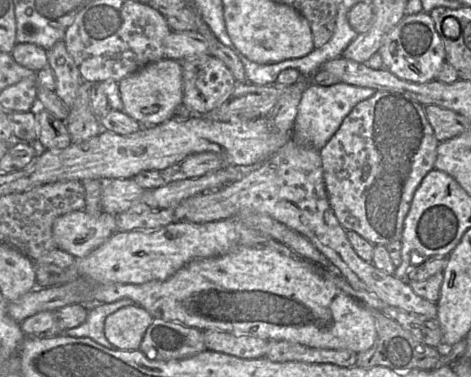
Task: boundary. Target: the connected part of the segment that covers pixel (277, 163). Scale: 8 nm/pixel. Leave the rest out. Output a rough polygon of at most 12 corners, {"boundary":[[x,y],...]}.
{"boundary":[[291,138],[175,222],[266,214],[354,288],[436,318],[408,281],[360,258],[330,207],[319,151]]}

